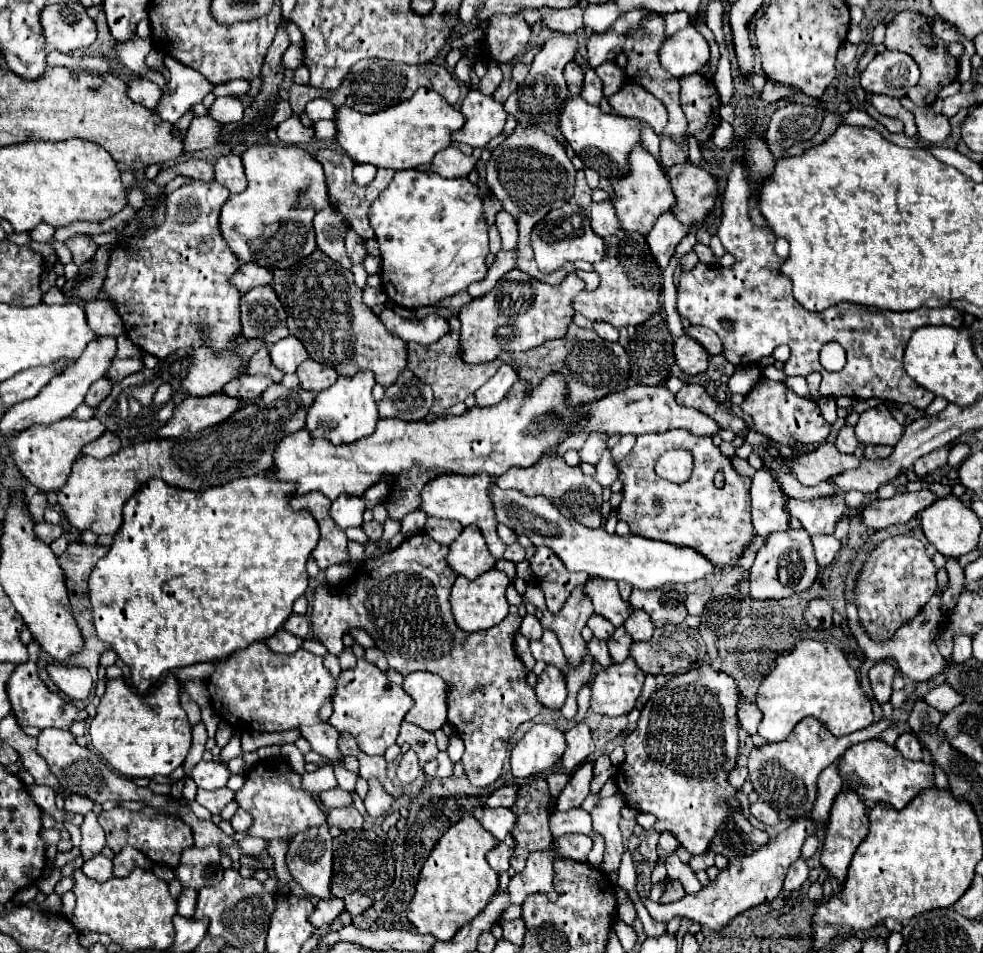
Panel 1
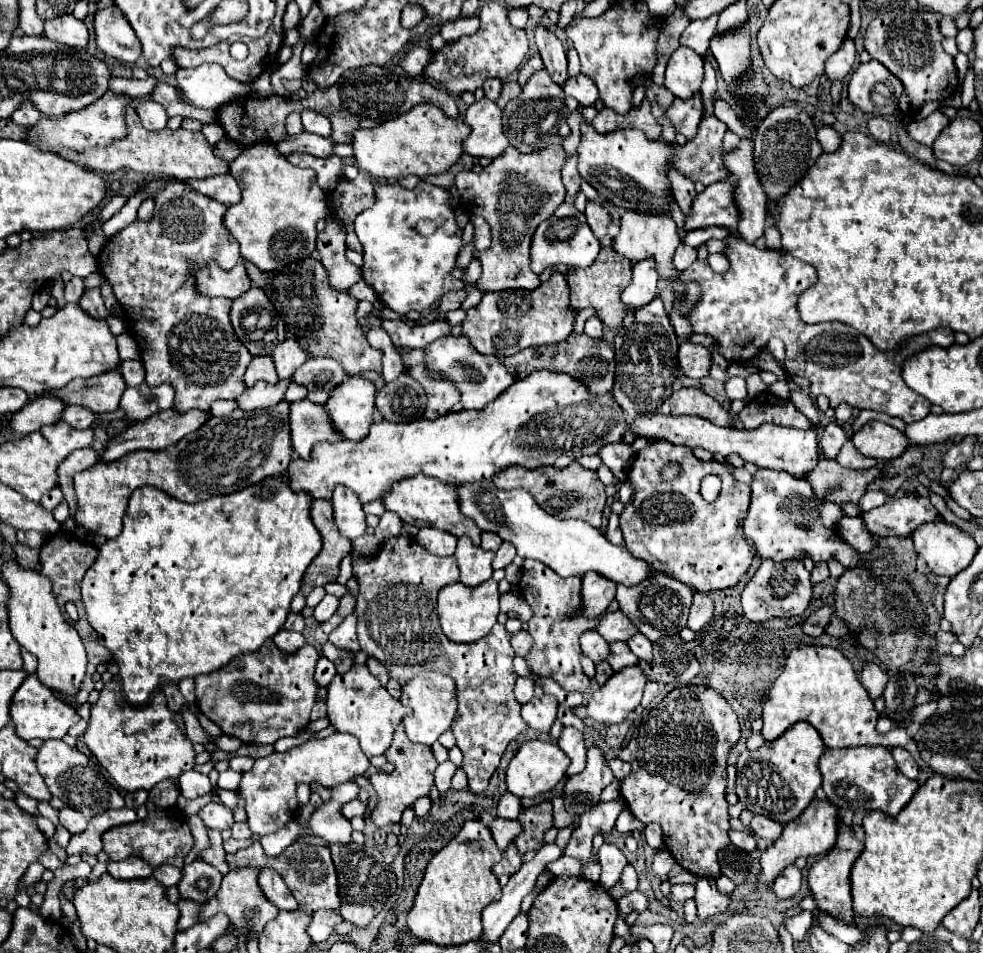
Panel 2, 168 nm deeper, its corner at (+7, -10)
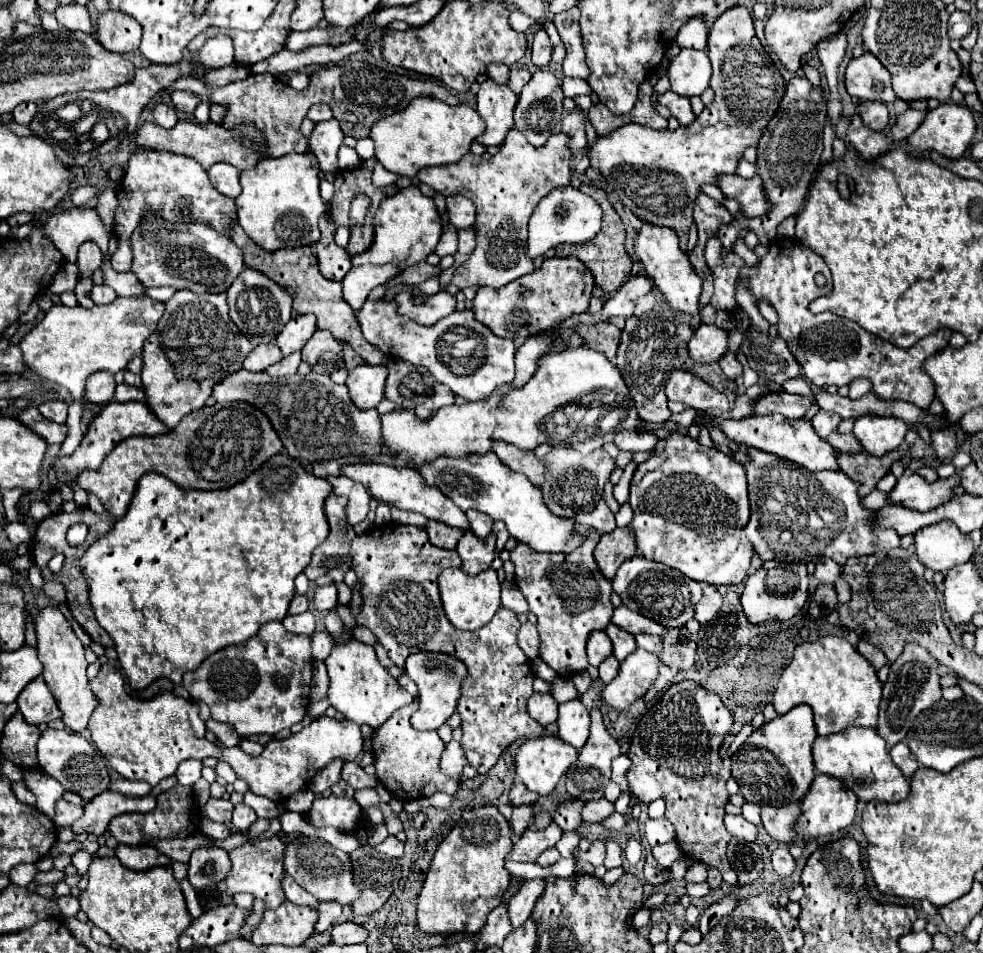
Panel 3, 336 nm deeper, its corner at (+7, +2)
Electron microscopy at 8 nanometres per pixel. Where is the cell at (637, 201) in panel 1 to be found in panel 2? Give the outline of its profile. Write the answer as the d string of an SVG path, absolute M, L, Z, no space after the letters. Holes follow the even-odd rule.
M625 213L621 219L621 231L615 237L613 249L623 255L625 259L629 259L631 265L643 261L643 259L653 259L659 279L667 281L667 283L675 283L679 277L679 271L673 265L673 253L677 249L677 245L681 243L681 237L677 233L675 221L671 217L657 217L657 215L643 215L643 213Z

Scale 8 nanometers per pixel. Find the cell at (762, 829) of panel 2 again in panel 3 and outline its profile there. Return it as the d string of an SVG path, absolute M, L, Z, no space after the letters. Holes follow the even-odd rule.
M791 803L791 805L783 805L783 807L763 805L761 823L773 839L777 839L781 843L795 843L797 835L791 831L791 825L799 817L799 813L801 813L799 803Z

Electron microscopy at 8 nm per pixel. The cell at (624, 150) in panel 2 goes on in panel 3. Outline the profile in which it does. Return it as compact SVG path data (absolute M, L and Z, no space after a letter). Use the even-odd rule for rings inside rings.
M735 5L727 9L709 33L709 59L713 65L711 87L715 91L715 99L706 106L702 113L695 119L695 123L687 127L679 127L671 131L655 131L637 123L623 125L609 135L599 135L587 151L591 167L597 169L609 185L617 191L621 203L629 207L639 219L651 221L655 225L665 225L677 231L679 247L687 251L687 235L693 221L693 205L697 197L697 189L701 183L713 183L717 173L735 173L737 159L743 155L743 149L749 145L757 145L763 129L767 127L769 119L779 107L779 101L785 93L785 83L779 69L773 65L771 57L765 53L763 45L759 43L753 17L747 7Z

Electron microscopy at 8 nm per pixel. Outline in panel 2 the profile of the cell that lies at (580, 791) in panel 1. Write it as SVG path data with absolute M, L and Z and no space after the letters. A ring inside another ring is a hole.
M593 745L587 749L587 767L569 777L563 789L563 799L565 799L565 809L571 815L581 815L589 811L593 805L601 801L601 791L613 781L613 773L607 765L607 759L603 751Z

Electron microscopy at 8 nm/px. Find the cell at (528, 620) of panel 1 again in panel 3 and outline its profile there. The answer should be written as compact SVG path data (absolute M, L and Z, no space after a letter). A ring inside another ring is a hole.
M523 623L519 627L519 645L523 649L523 653L533 661L537 657L537 649L539 649L539 635L533 623Z

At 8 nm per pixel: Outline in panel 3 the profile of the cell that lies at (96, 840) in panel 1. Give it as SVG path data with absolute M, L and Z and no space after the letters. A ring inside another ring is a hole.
M107 791L101 793L99 797L93 797L81 819L77 819L71 829L79 837L83 833L101 837L105 833L105 827L109 821L121 813L147 813L155 807L155 797L153 795L143 795L143 797L123 797L121 793Z

